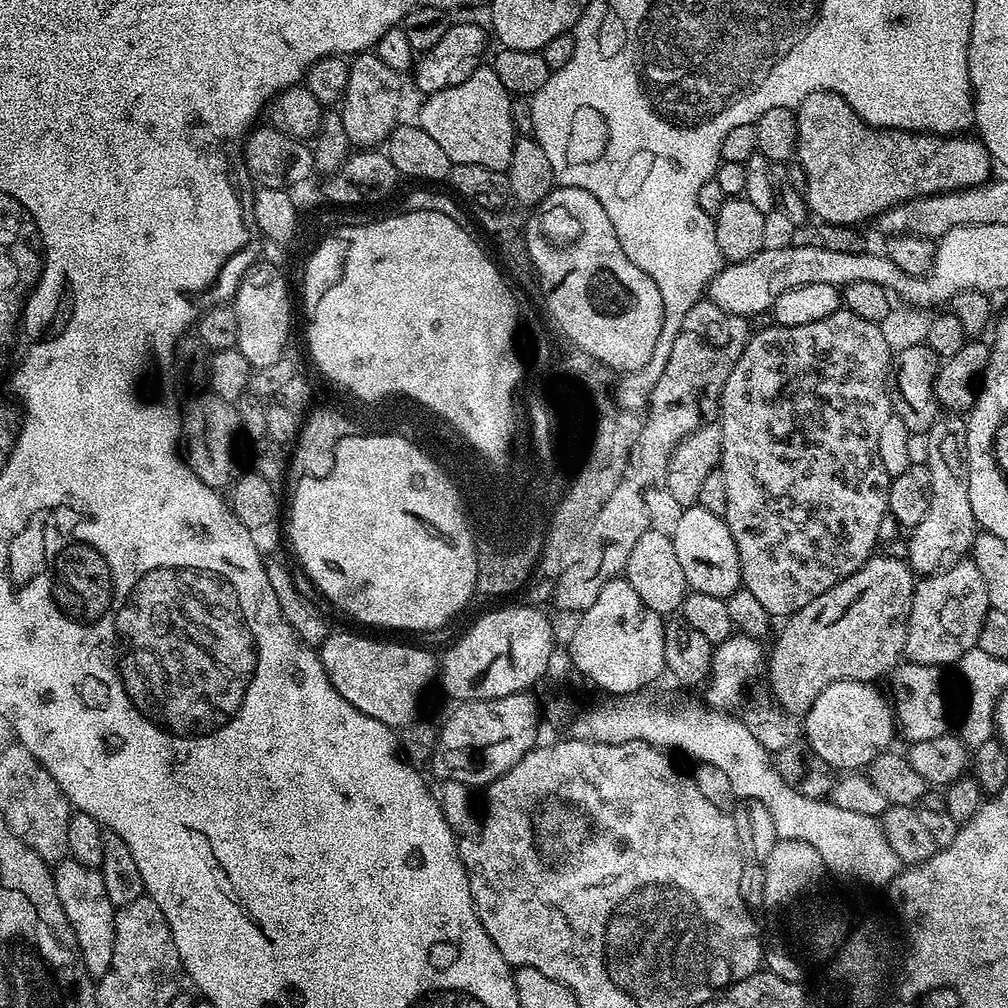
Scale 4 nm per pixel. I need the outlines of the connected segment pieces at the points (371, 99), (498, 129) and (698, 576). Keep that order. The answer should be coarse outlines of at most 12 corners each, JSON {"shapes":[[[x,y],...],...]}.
{"shapes":[[[372,50],[349,63],[338,108],[349,145],[372,150],[401,119],[402,76]],[[490,66],[427,97],[418,123],[453,164],[507,172],[513,97]],[[685,508],[670,528],[689,589],[741,588],[723,516]]]}

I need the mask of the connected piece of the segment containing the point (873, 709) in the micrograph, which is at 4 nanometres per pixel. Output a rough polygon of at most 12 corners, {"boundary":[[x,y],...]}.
{"boundary":[[839,680],[802,723],[819,763],[864,770],[893,747],[894,708]]}

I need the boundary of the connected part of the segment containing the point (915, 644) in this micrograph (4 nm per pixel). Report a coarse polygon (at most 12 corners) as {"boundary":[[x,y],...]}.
{"boundary":[[971,558],[912,593],[904,656],[955,665],[976,647],[988,591]]}

